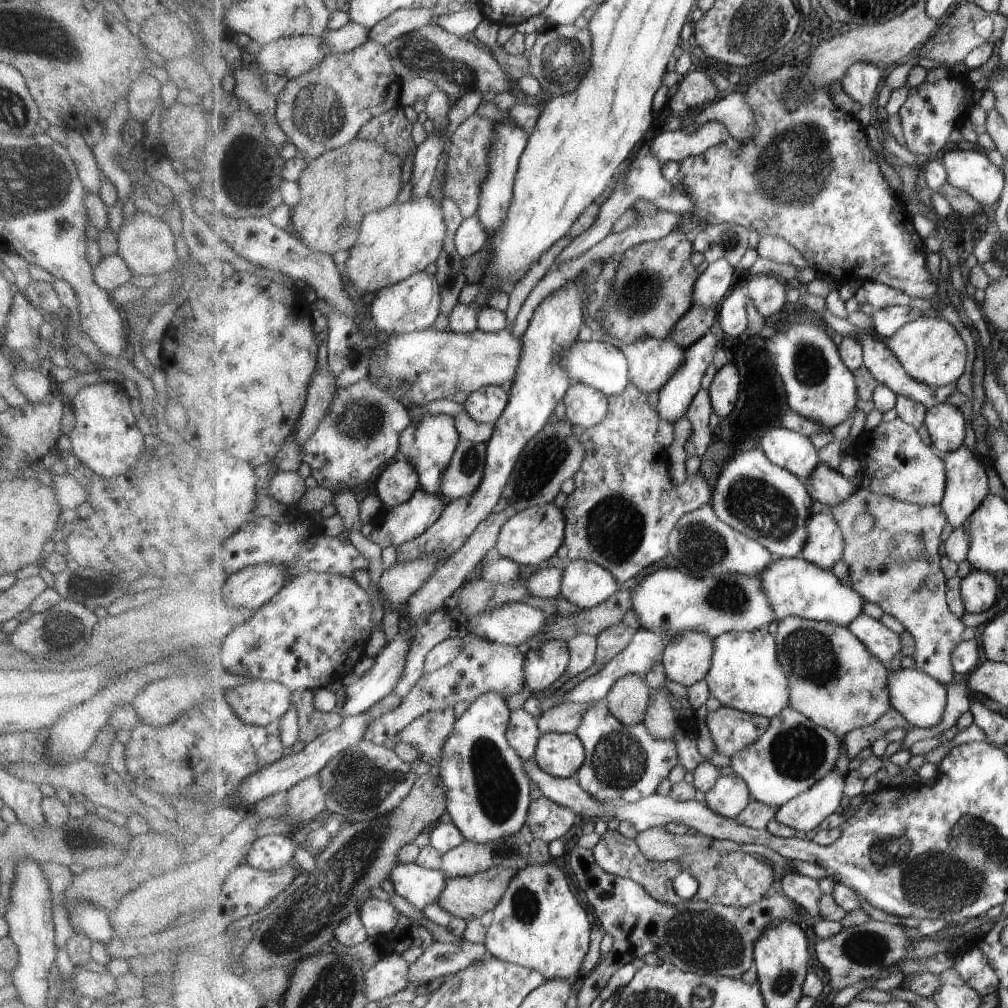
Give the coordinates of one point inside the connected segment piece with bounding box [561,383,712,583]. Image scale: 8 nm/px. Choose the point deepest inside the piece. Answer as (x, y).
(625, 506)

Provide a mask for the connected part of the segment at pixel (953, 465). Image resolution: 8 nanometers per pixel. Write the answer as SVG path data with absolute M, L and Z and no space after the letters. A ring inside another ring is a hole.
M965 445L952 453L946 453L944 456L946 470L948 474L948 488L944 494L942 502L948 522L954 529L964 526L968 522L969 517L981 506L981 503L989 494L989 478L985 468L981 466L979 458L966 448Z

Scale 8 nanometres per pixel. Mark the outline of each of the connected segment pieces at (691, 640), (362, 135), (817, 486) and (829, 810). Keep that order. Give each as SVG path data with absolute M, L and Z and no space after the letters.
M685 631L668 644L662 666L669 680L687 689L706 678L712 668L714 638L705 633Z
M401 106L372 118L360 130L357 138L377 141L403 160L409 154L415 154L418 149L413 142L413 124L409 122Z
M819 463L813 474L806 480L809 494L813 500L819 501L829 508L852 497L857 489L861 489L859 481L847 480L841 472L830 468L827 463Z
M833 770L833 772L823 777L815 786L807 790L807 792L792 798L791 801L778 807L776 819L791 828L803 830L806 834L815 833L820 829L821 824L823 824L827 817L830 817L841 809L841 800L845 796L845 776L847 772L841 774L839 770Z

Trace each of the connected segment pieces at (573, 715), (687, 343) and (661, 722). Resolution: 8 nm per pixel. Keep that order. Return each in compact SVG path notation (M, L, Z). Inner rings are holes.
M563 701L538 717L543 733L575 733L582 723L583 713L596 702L569 703Z
M694 304L672 330L669 338L675 341L679 347L688 349L713 328L715 320L718 320L717 310L718 307L705 308Z
M664 687L652 691L652 698L648 704L647 718L644 723L648 729L662 739L673 739L675 730L681 725L676 715L669 690Z

